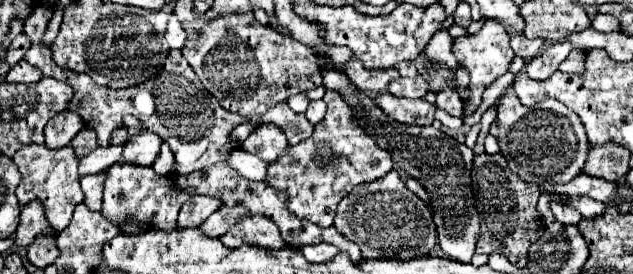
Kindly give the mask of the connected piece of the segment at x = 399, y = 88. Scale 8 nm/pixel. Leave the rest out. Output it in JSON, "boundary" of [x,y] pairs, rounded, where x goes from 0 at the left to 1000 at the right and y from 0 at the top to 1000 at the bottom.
{"boundary":[[[667,277],[629,285],[629,292],[616,299],[613,336],[629,350],[629,358],[670,358],[673,336],[676,336],[676,307]]]}

